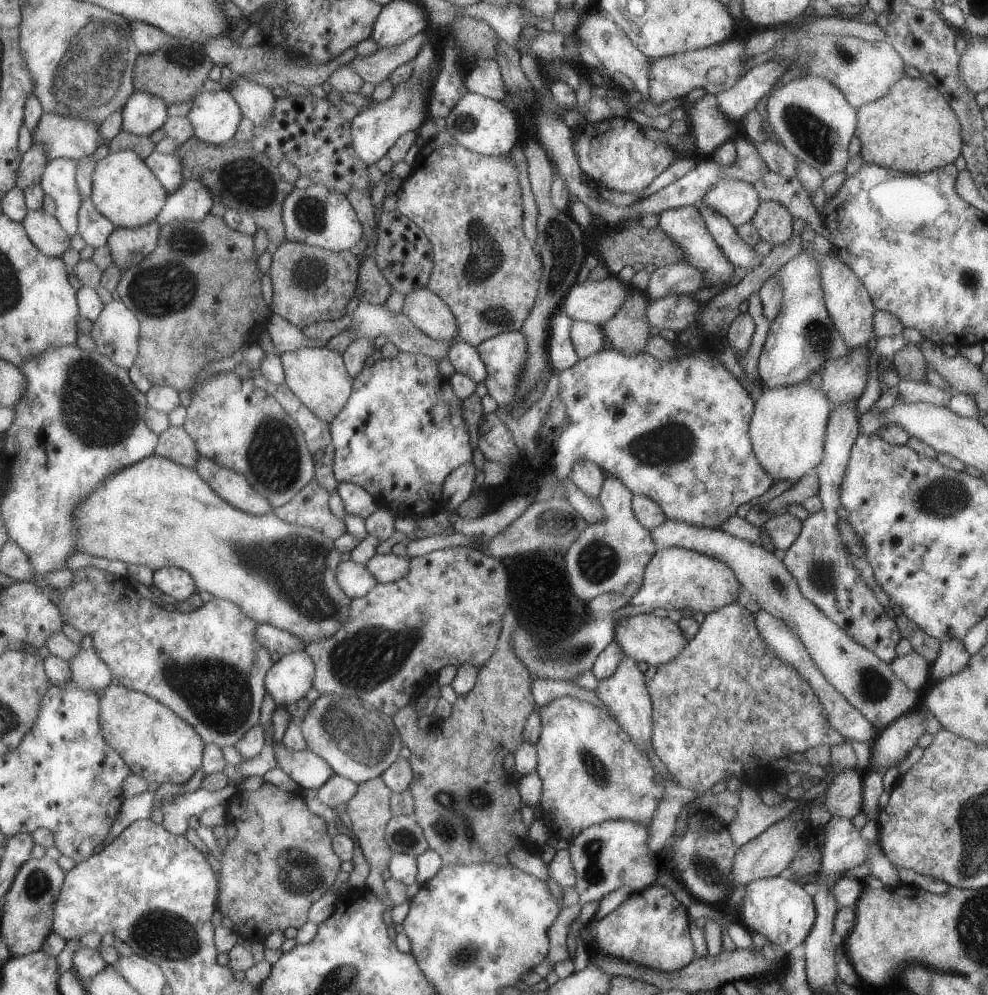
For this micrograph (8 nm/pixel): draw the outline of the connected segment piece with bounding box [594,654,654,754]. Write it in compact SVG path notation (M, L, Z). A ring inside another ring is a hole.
M625 654L616 672L610 678L600 680L598 687L594 690L594 694L610 710L609 715L618 722L620 728L630 736L630 740L633 740L644 754L648 754L648 748L653 748L652 730L654 730L654 720L652 720L654 709L646 686L647 679L648 677L638 668L638 663Z

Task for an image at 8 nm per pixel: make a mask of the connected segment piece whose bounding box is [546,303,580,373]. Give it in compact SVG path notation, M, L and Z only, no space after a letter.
M563 303L550 318L550 334L546 342L551 366L558 373L574 366L580 359L570 336L572 324L574 320L566 314Z

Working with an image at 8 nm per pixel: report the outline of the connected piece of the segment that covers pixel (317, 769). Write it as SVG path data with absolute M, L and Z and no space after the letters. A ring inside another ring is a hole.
M274 740L272 750L281 768L302 789L319 789L335 772L330 765L310 750L292 751Z

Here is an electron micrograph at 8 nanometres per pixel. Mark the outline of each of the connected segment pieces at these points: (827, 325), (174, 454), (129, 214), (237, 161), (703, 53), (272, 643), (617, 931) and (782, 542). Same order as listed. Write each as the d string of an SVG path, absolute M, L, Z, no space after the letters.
M802 251L784 264L776 278L784 290L782 308L771 321L770 330L758 360L758 378L768 390L794 386L810 380L812 374L821 374L827 360L836 360L850 352L846 340L836 330L825 305L820 264L810 252Z
M170 425L166 432L158 435L155 454L193 469L196 468L198 458L200 458L198 446L192 436L184 430L184 427L174 425Z
M133 150L108 153L96 163L92 202L98 212L118 228L142 228L154 221L164 208L168 192L158 177Z
M193 135L186 142L179 145L174 154L178 156L178 160L180 160L180 164L182 164L183 182L190 180L190 177L194 178L194 180L200 180L200 182L210 190L214 202L224 204L227 209L239 210L250 214L250 216L254 218L256 226L260 230L266 230L269 242L279 245L286 240L282 216L283 202L286 196L295 189L295 186L293 184L288 184L288 182L280 176L278 165L274 164L268 156L260 154L260 152L254 152L254 148L252 148L250 141L238 142L232 137L230 140L226 140L225 143L213 145L201 141Z
M726 40L705 49L680 52L664 58L650 59L650 92L648 99L660 105L674 98L685 99L686 95L696 88L704 88L710 94L718 94L736 86L744 78L745 65L751 58L746 55L746 42Z
M259 623L254 632L254 638L271 653L278 652L280 655L305 650L307 646L298 636L266 623Z
M658 883L651 884L641 891L634 891L632 896L622 902L616 910L613 910L602 918L600 922L593 920L596 946L602 954L610 954L612 957L630 960L641 967L646 967L660 972L674 972L688 966L697 956L694 950L692 937L690 936L690 916L687 908L682 905L672 892Z
M790 513L772 514L764 523L775 548L788 550L791 544L800 536L803 521Z

